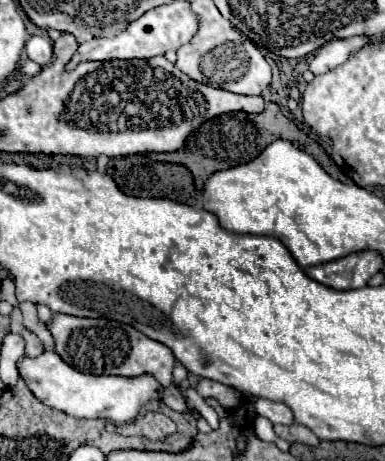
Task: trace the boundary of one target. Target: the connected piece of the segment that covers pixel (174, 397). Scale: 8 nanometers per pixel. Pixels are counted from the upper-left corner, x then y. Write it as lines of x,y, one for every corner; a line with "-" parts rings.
173,384
165,388
165,394
163,394
163,398
161,398
161,400
163,400
163,404
165,404
165,406
169,406
169,408
171,408
171,410
175,410
175,412
189,412
189,414
191,414
191,416
195,416
197,420
201,418
195,410
191,410
191,408
185,404
185,400
183,400
183,396
181,396
179,388
177,388
177,386
173,386

